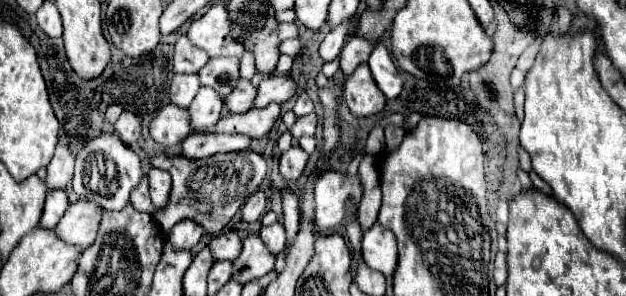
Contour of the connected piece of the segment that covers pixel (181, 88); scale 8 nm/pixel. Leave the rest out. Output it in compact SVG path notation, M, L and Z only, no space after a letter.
M176 74L170 88L170 102L188 108L200 88L198 74Z

